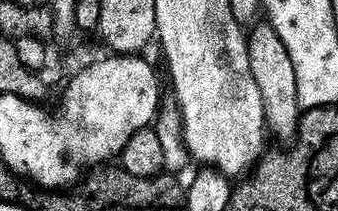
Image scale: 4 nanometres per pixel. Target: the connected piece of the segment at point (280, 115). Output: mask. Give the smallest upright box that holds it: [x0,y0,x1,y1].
[249,21,301,142]

